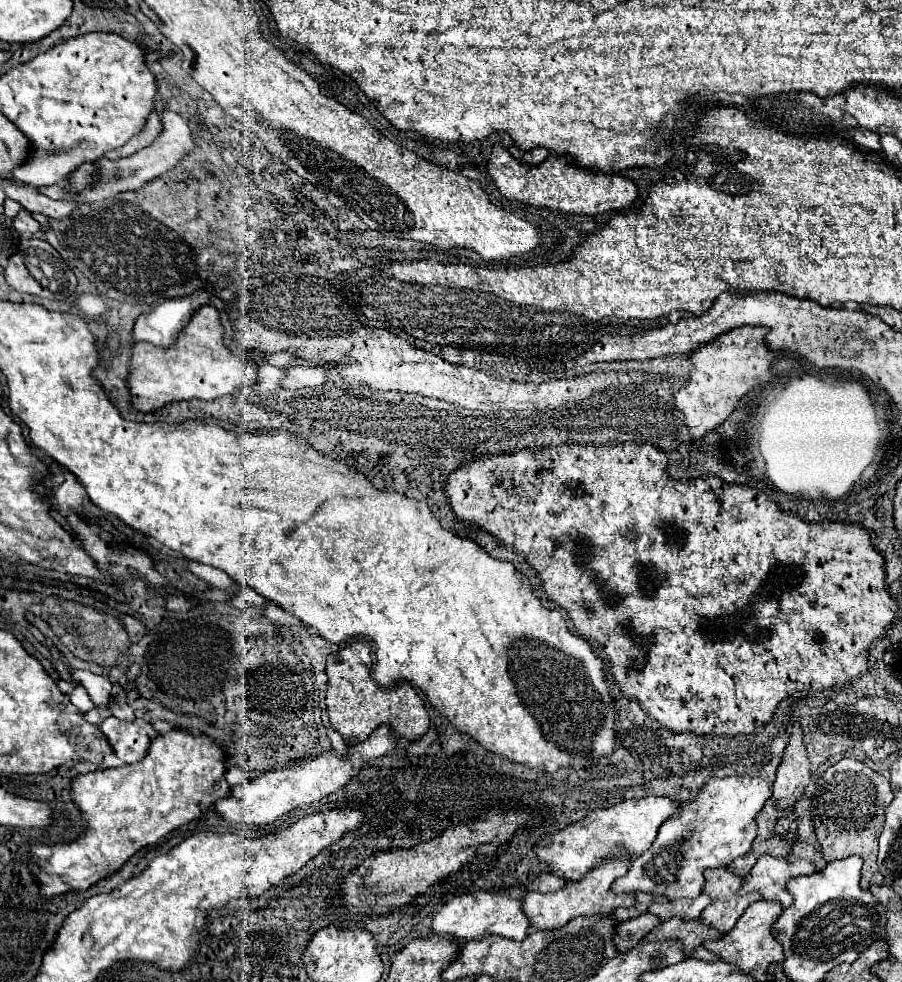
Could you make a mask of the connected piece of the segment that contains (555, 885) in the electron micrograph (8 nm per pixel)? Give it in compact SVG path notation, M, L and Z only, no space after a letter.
M540 874L538 878L534 878L532 882L528 882L524 888L526 890L538 890L538 892L552 892L552 890L558 890L560 886L564 886L566 882L560 880L558 876L554 874Z

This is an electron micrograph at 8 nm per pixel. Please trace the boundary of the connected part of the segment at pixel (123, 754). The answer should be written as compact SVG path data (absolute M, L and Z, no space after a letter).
M108 716L102 720L100 730L104 732L114 754L122 762L132 764L144 758L150 744L150 736L146 734L140 722L126 722L116 716Z

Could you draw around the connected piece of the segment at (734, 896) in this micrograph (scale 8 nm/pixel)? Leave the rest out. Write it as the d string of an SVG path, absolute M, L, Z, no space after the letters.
M728 868L706 870L706 886L704 892L714 898L714 902L700 914L702 922L722 930L722 934L730 932L742 912L754 902L754 896L742 896L740 888L744 886L744 878L730 872Z

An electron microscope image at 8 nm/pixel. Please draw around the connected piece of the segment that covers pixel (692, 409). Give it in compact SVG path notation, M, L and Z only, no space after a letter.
M738 326L716 336L712 342L698 346L698 350L690 354L690 378L674 394L674 406L684 414L694 440L720 426L748 390L772 378L770 362L774 352L766 348L764 336L766 328L762 326Z

